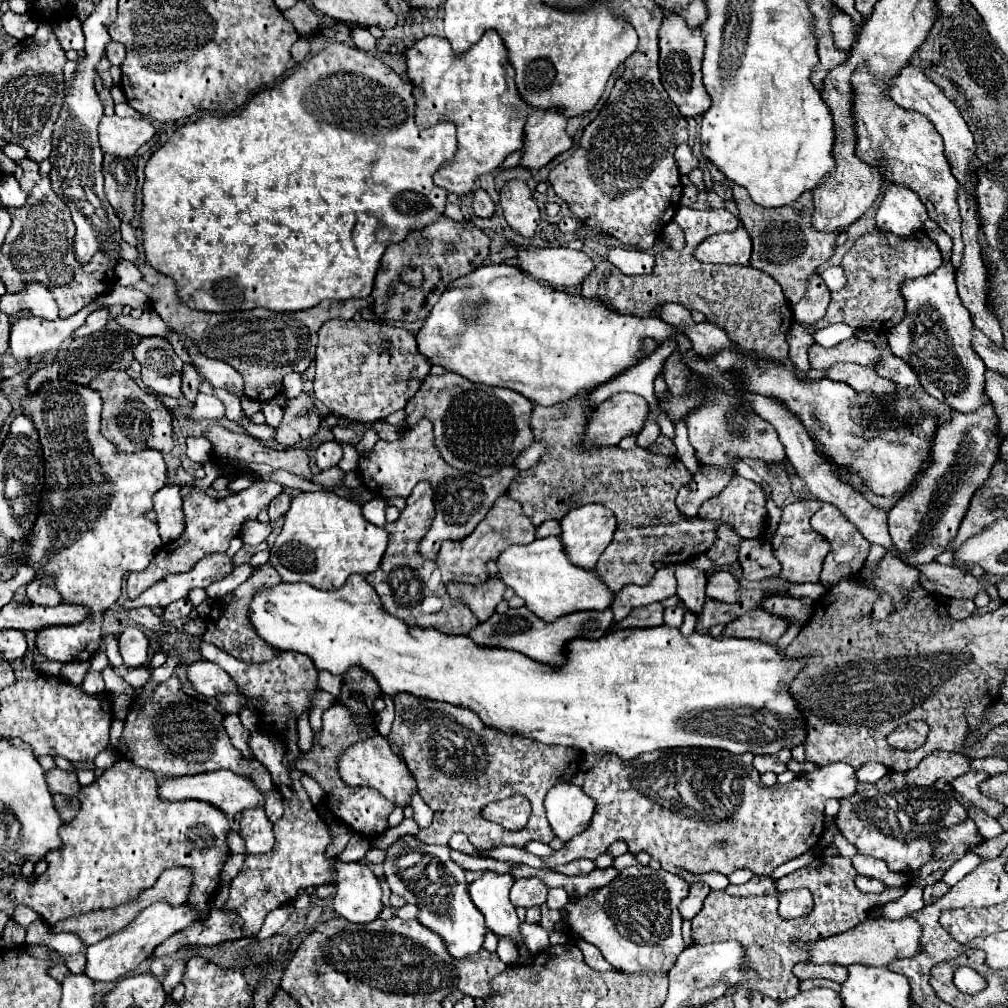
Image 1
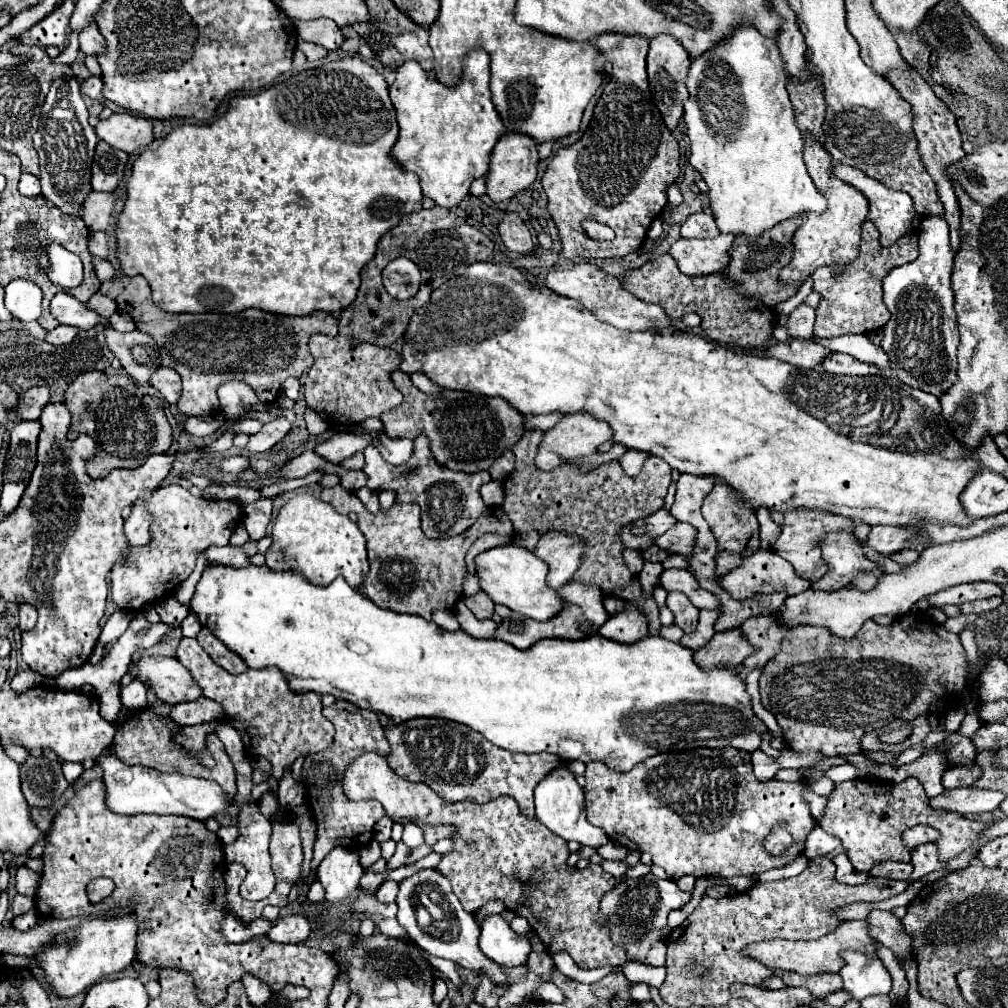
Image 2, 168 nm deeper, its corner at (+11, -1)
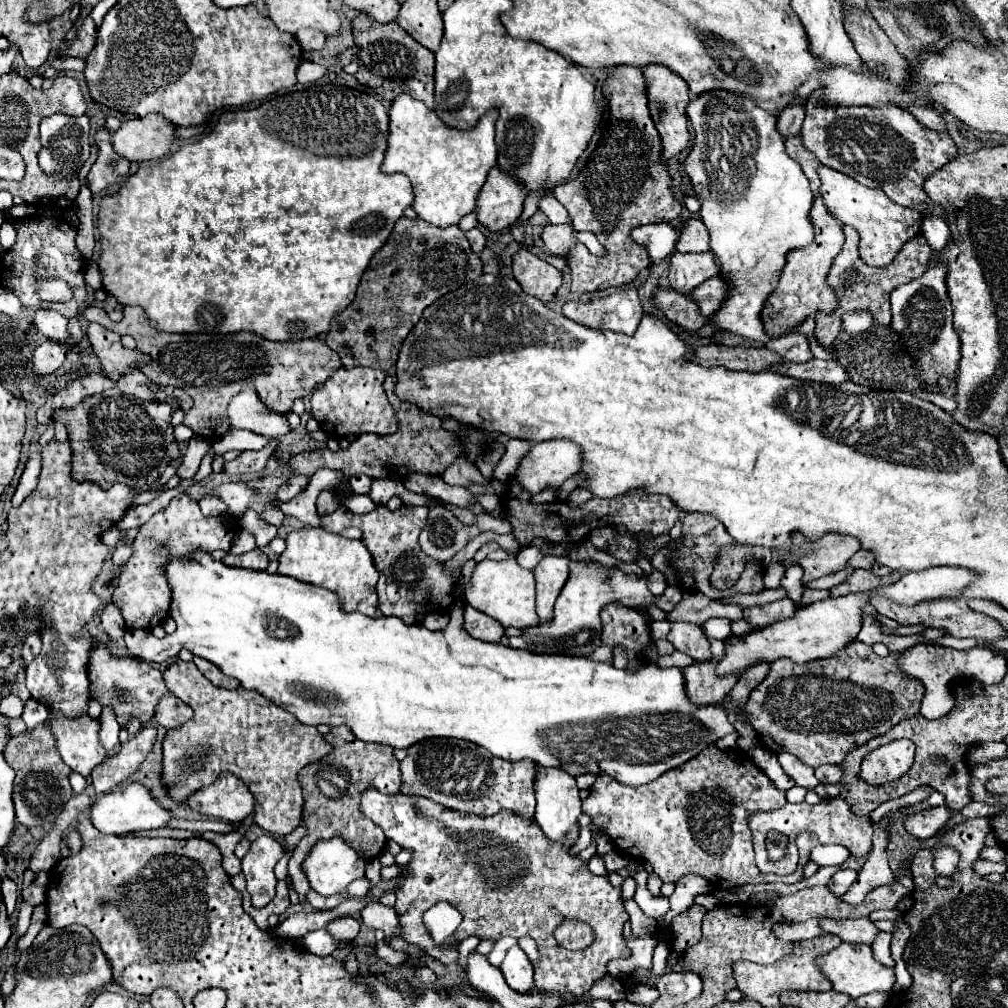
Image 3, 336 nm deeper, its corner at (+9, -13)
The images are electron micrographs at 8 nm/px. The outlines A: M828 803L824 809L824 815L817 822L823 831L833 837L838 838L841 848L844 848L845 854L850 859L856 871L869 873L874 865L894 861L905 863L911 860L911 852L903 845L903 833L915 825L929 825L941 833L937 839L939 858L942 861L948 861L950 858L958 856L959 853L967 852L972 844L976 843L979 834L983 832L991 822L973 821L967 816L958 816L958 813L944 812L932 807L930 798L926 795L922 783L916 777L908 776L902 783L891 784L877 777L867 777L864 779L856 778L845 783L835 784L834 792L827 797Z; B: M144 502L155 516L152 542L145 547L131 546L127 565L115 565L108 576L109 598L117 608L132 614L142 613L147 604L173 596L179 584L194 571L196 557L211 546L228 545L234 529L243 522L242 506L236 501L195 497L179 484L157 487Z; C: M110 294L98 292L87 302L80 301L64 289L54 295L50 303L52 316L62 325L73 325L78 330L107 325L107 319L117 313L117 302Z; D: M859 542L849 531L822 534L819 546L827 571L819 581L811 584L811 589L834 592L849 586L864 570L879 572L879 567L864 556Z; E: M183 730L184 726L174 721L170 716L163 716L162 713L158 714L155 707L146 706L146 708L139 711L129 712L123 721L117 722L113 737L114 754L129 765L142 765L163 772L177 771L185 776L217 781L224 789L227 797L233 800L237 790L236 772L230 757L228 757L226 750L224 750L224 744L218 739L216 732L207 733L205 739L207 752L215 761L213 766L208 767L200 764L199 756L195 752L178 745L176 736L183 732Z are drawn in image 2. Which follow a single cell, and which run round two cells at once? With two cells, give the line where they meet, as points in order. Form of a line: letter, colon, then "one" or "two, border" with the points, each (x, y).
A: one
B: one
C: two, border (85, 304), (96, 310), (106, 320)
D: one
E: one

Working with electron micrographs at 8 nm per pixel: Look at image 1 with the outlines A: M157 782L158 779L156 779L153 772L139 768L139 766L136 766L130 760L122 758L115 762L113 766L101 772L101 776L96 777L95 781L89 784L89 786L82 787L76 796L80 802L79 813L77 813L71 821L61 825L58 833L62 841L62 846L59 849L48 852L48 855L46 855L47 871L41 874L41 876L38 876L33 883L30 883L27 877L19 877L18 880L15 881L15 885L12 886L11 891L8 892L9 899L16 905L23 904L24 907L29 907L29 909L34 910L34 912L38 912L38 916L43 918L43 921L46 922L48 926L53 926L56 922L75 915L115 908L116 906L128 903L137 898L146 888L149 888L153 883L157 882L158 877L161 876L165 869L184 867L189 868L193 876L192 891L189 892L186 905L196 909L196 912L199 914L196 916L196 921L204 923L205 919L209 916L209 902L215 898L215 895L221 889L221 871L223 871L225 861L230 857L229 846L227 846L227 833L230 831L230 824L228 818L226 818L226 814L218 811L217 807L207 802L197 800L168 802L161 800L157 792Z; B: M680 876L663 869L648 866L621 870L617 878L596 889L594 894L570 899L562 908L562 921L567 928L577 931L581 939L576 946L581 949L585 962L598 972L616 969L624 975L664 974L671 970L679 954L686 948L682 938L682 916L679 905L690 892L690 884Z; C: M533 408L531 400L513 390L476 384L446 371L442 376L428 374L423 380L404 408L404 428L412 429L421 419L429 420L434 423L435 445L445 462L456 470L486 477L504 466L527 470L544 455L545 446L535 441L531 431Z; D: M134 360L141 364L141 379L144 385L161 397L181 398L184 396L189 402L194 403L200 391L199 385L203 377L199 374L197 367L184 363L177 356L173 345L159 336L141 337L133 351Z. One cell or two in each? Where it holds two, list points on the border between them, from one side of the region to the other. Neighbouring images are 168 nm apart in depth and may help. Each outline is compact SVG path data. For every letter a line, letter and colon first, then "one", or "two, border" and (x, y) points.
A: one
B: two, border (581, 939), (592, 943), (613, 967)
C: two, border (534, 441), (514, 460), (514, 464)
D: two, border (184, 363), (180, 378), (180, 391), (182, 395)

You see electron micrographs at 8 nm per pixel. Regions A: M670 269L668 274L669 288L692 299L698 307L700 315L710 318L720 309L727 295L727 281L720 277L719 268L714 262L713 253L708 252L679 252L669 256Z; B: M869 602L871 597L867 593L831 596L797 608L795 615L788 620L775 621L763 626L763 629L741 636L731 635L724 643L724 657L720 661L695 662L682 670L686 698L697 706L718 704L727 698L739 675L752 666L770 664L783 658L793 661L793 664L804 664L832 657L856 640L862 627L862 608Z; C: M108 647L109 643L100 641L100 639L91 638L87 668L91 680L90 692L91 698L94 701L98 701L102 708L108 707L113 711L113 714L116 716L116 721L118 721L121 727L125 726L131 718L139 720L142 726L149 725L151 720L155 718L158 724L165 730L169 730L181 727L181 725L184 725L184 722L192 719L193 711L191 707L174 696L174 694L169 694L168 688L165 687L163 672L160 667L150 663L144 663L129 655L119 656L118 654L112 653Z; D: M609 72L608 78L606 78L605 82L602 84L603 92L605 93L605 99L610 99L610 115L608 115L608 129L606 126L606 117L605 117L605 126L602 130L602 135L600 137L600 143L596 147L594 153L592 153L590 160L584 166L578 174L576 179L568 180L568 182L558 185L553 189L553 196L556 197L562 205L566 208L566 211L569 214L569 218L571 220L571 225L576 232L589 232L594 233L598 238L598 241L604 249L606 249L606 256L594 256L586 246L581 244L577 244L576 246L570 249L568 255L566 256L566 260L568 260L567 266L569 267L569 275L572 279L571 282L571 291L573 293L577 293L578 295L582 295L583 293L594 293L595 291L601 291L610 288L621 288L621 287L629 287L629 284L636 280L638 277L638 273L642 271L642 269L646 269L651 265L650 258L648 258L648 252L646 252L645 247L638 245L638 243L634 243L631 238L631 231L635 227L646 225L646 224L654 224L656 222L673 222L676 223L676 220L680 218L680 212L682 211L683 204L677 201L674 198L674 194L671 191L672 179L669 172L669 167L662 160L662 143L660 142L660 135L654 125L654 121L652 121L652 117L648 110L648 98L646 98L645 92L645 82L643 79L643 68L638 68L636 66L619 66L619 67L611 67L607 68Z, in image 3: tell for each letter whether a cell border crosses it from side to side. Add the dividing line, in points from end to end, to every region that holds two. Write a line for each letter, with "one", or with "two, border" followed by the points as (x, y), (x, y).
A: two, border (718, 274), (698, 284), (687, 296)
B: two, border (717, 662), (715, 674), (718, 677), (728, 674), (738, 676)
C: two, border (169, 694), (165, 694), (158, 701), (154, 710), (154, 717)
D: one

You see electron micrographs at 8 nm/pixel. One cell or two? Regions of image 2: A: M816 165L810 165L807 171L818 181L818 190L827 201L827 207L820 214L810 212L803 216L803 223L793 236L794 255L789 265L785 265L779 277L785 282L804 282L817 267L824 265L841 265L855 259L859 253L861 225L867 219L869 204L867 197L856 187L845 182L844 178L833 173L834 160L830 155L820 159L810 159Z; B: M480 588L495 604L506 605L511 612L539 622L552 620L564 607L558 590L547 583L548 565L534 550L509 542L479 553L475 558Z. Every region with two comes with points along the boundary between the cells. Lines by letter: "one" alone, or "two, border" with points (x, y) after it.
A: one
B: one

